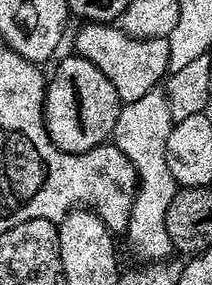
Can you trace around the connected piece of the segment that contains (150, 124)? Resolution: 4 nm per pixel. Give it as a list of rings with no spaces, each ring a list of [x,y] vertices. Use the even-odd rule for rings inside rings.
[[[154,89],[139,97],[139,101],[126,103],[117,114],[117,123],[113,126],[112,142],[128,157],[137,171],[139,186],[133,201],[133,212],[129,218],[127,238],[133,251],[141,261],[165,261],[174,254],[173,243],[167,237],[167,205],[171,205],[171,197],[179,190],[171,177],[171,169],[167,169],[167,137],[173,127],[174,119],[169,113],[165,100],[165,92]]]

